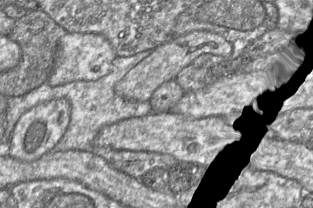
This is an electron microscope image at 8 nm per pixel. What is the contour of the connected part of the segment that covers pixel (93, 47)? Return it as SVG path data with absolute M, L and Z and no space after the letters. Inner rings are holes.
M67 32L59 40L56 63L48 83L51 86L58 86L78 80L97 80L110 72L116 56L111 43L102 34Z

